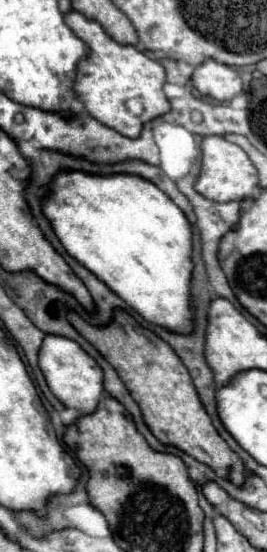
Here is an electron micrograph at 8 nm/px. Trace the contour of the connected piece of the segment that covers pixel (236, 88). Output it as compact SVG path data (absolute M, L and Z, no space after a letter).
M205 60L201 66L197 66L191 80L199 94L219 102L229 102L243 92L243 82L237 70L215 60Z

